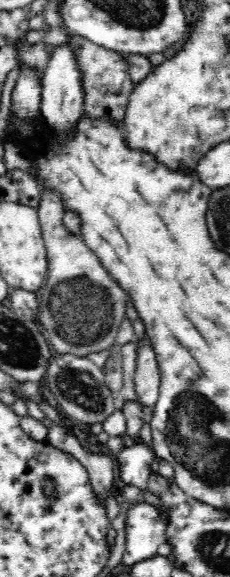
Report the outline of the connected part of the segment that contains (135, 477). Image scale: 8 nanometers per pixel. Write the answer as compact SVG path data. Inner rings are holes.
M136 439L129 448L121 449L116 456L119 466L119 476L127 485L145 489L151 472L151 464L156 455L142 440Z

